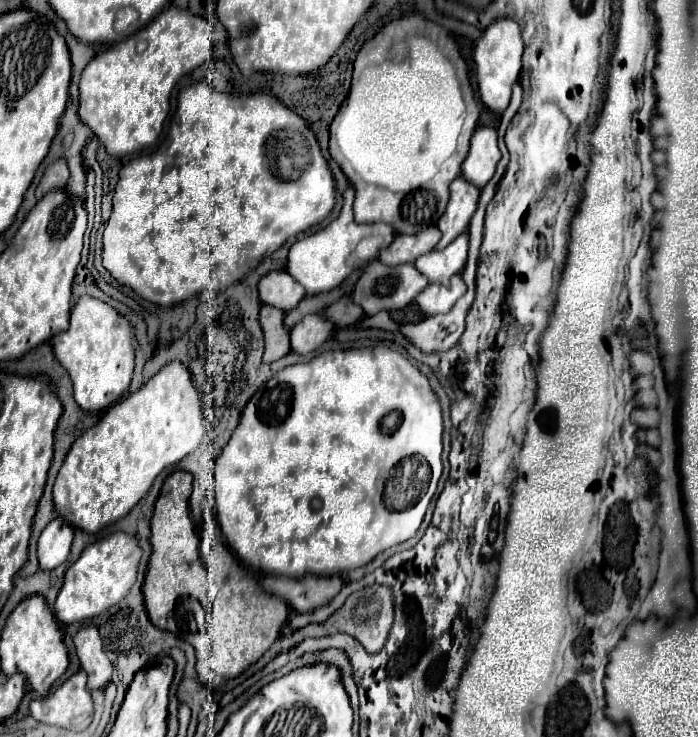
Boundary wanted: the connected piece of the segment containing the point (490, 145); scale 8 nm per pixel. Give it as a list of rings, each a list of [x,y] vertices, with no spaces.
[[[478,128],[472,134],[470,152],[462,164],[462,176],[474,186],[484,188],[484,184],[494,176],[496,164],[500,160],[498,134],[494,128]]]

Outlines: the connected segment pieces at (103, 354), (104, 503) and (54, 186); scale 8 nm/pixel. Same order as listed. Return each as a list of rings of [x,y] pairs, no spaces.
[[[82,296],[72,308],[70,328],[52,338],[56,360],[68,370],[74,400],[84,412],[98,412],[112,406],[130,386],[134,372],[134,328],[112,306]]]
[[[170,362],[160,372],[156,372],[138,392],[128,394],[118,404],[114,404],[104,418],[86,430],[70,448],[58,476],[54,482],[54,508],[72,526],[82,528],[90,534],[102,530],[104,526],[124,518],[138,500],[152,488],[156,476],[186,458],[198,448],[206,432],[206,422],[202,418],[202,394],[192,384],[192,376],[182,362]]]
[[[58,158],[56,162],[52,162],[46,168],[46,172],[44,172],[44,176],[42,176],[42,180],[40,180],[38,188],[36,188],[36,196],[42,198],[50,190],[62,190],[62,188],[66,188],[68,176],[70,176],[70,172],[68,172],[66,160],[64,158]]]

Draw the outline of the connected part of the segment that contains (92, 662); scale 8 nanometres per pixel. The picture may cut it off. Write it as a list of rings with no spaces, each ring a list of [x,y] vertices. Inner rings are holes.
[[[94,626],[82,628],[76,638],[76,654],[80,658],[82,670],[88,674],[88,688],[104,688],[112,676],[112,664],[104,654],[102,638]]]

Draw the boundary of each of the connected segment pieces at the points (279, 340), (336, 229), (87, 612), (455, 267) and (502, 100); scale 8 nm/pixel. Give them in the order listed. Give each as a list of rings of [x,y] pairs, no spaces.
[[[262,306],[260,308],[260,326],[264,332],[264,362],[276,362],[282,356],[290,352],[290,340],[288,340],[288,330],[282,324],[284,312],[274,308],[274,306]]]
[[[348,186],[344,192],[344,206],[342,206],[340,216],[336,220],[332,220],[324,230],[316,232],[314,236],[298,240],[290,246],[286,272],[290,272],[290,276],[294,276],[294,280],[298,280],[306,288],[308,296],[336,288],[354,268],[364,264],[364,260],[354,256],[354,250],[360,240],[364,240],[368,236],[378,236],[378,238],[382,238],[380,248],[390,246],[390,242],[394,240],[394,230],[388,224],[378,224],[378,222],[376,224],[358,224],[352,214],[352,202],[354,202],[354,188]]]
[[[116,532],[106,540],[88,544],[82,550],[80,558],[66,570],[64,586],[58,592],[58,598],[54,604],[56,620],[62,624],[90,620],[106,612],[110,606],[118,604],[128,594],[128,590],[136,580],[136,568],[138,568],[140,556],[142,556],[142,550],[136,538],[124,532]]]
[[[462,234],[452,244],[448,244],[444,250],[432,250],[432,252],[420,256],[414,262],[414,266],[430,282],[446,284],[446,280],[450,280],[450,276],[460,274],[464,270],[466,254],[468,254],[468,234]]]
[[[502,18],[492,22],[482,38],[478,40],[474,48],[474,64],[476,64],[476,86],[480,100],[494,112],[504,112],[510,104],[510,94],[512,86],[520,76],[522,70],[522,36],[520,36],[520,26],[510,20]]]

